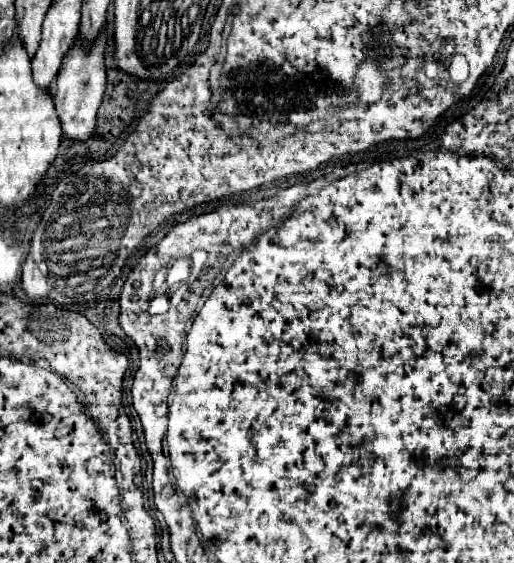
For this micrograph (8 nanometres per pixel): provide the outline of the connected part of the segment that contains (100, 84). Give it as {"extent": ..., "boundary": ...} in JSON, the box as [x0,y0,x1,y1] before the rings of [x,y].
{"extent":[55,31,105,141],"boundary":[[[101,31],[97,43],[91,49],[81,49],[79,43],[71,47],[67,53],[63,67],[57,75],[57,95],[55,95],[55,109],[63,127],[63,135],[73,141],[87,141],[95,135],[95,115],[105,91],[105,65],[103,65],[103,51],[105,51],[105,31]]]}

